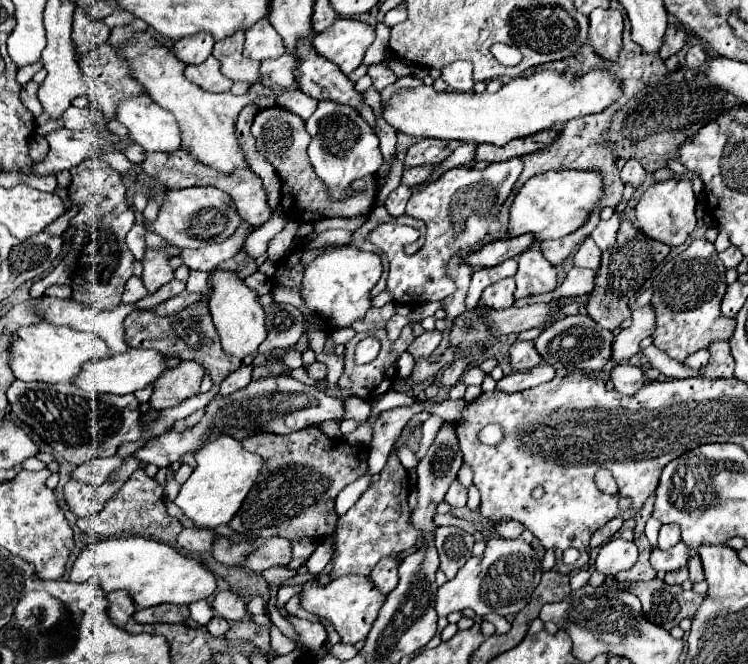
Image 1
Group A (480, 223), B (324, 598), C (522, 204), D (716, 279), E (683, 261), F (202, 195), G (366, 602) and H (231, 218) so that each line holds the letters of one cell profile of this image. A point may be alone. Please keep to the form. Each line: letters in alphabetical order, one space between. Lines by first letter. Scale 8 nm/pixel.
A
B G
C
D E
F H

